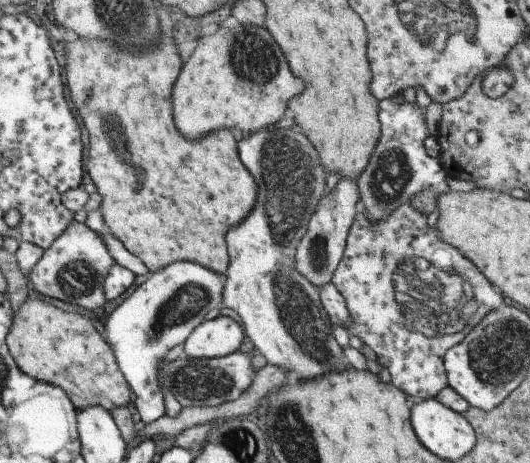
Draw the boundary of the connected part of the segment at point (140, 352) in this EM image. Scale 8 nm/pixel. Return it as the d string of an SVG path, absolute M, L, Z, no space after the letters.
M191 260L175 262L168 268L155 272L140 285L109 317L105 325L109 341L117 348L121 367L136 393L136 407L143 423L153 423L165 416L165 389L159 385L161 368L159 363L165 355L181 345L205 321L211 311L217 311L223 301L225 281L217 270Z

